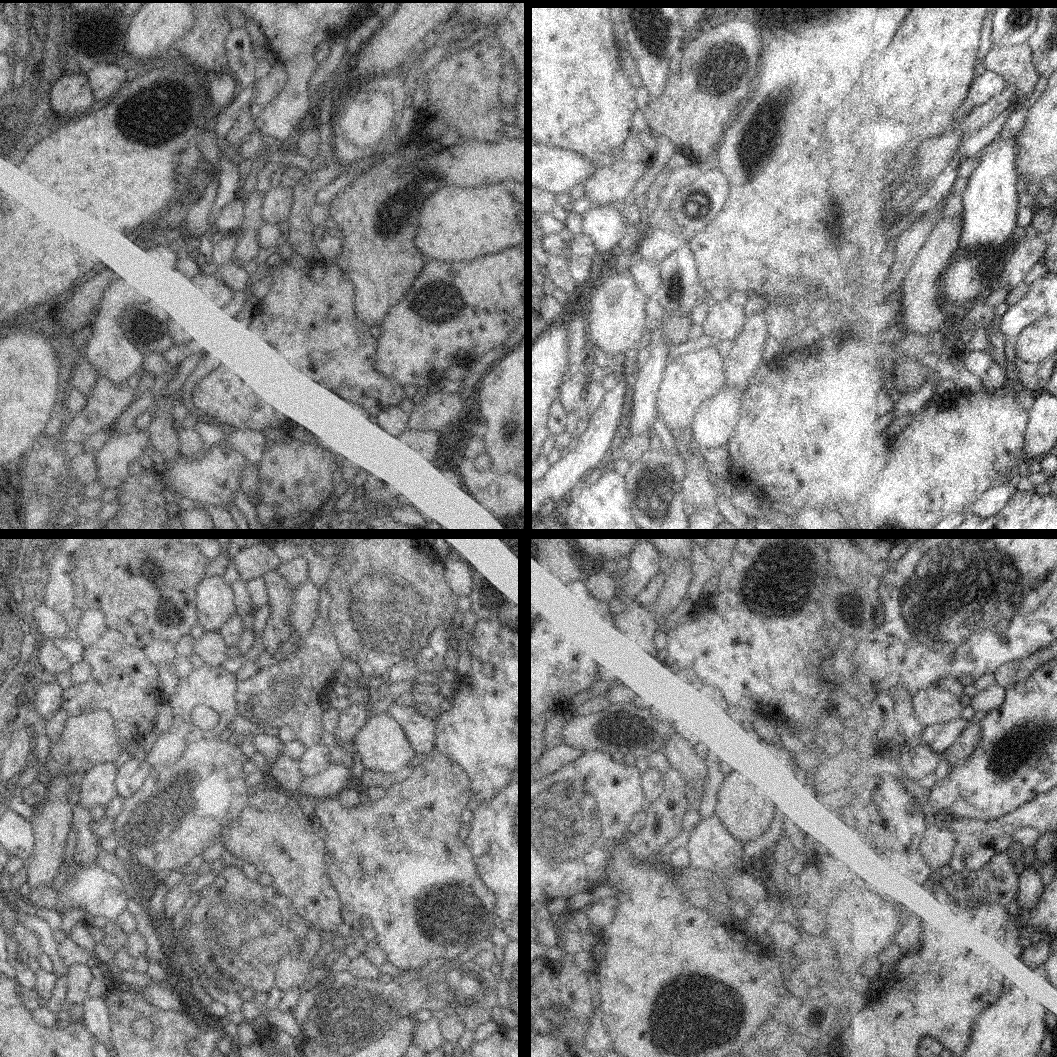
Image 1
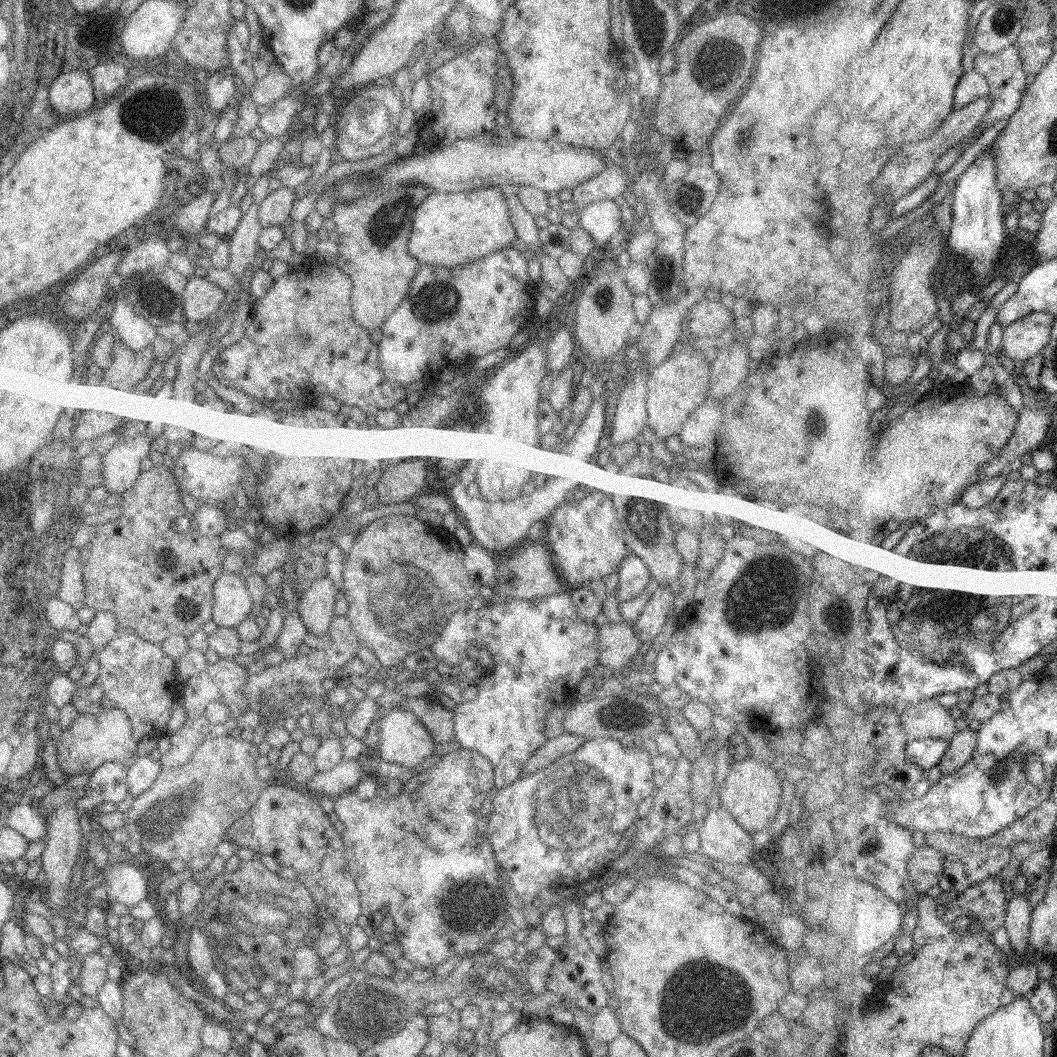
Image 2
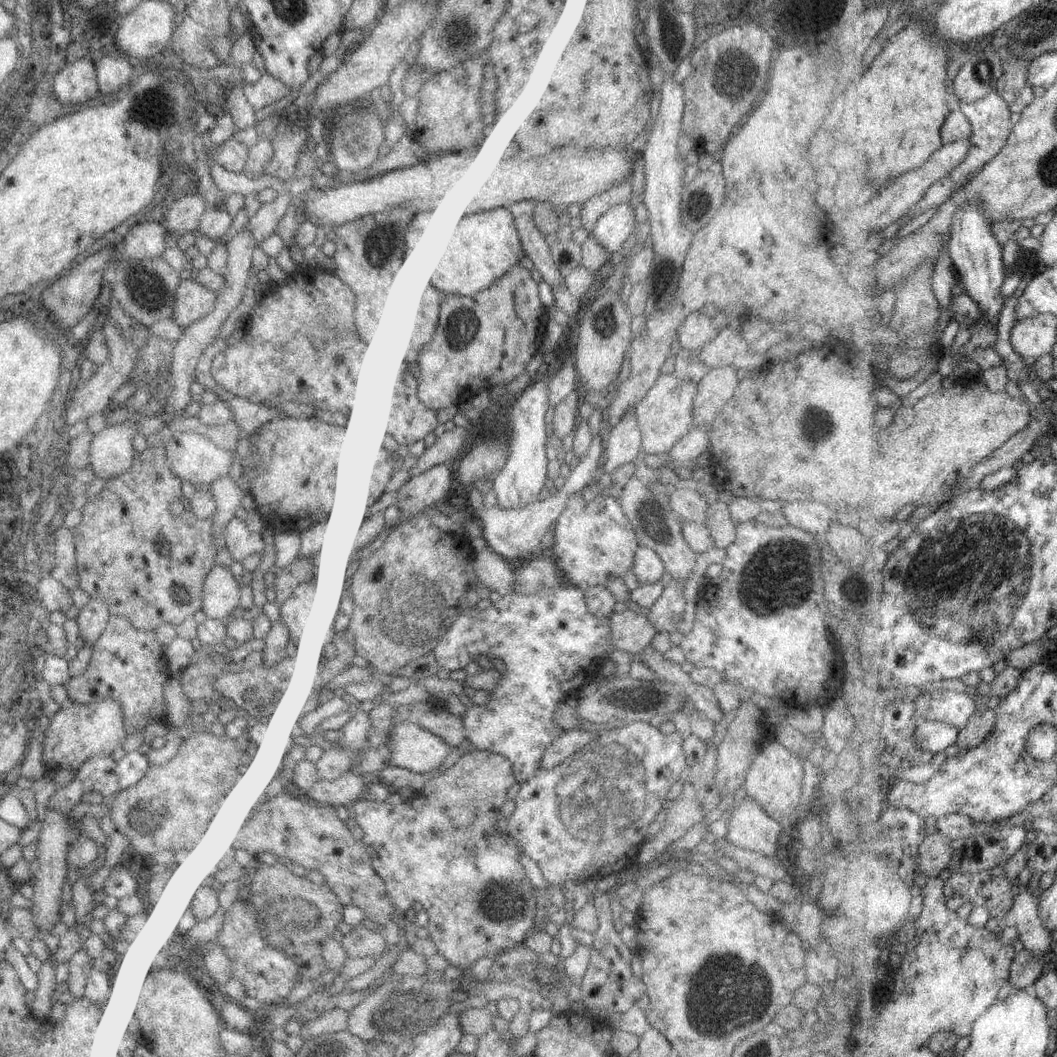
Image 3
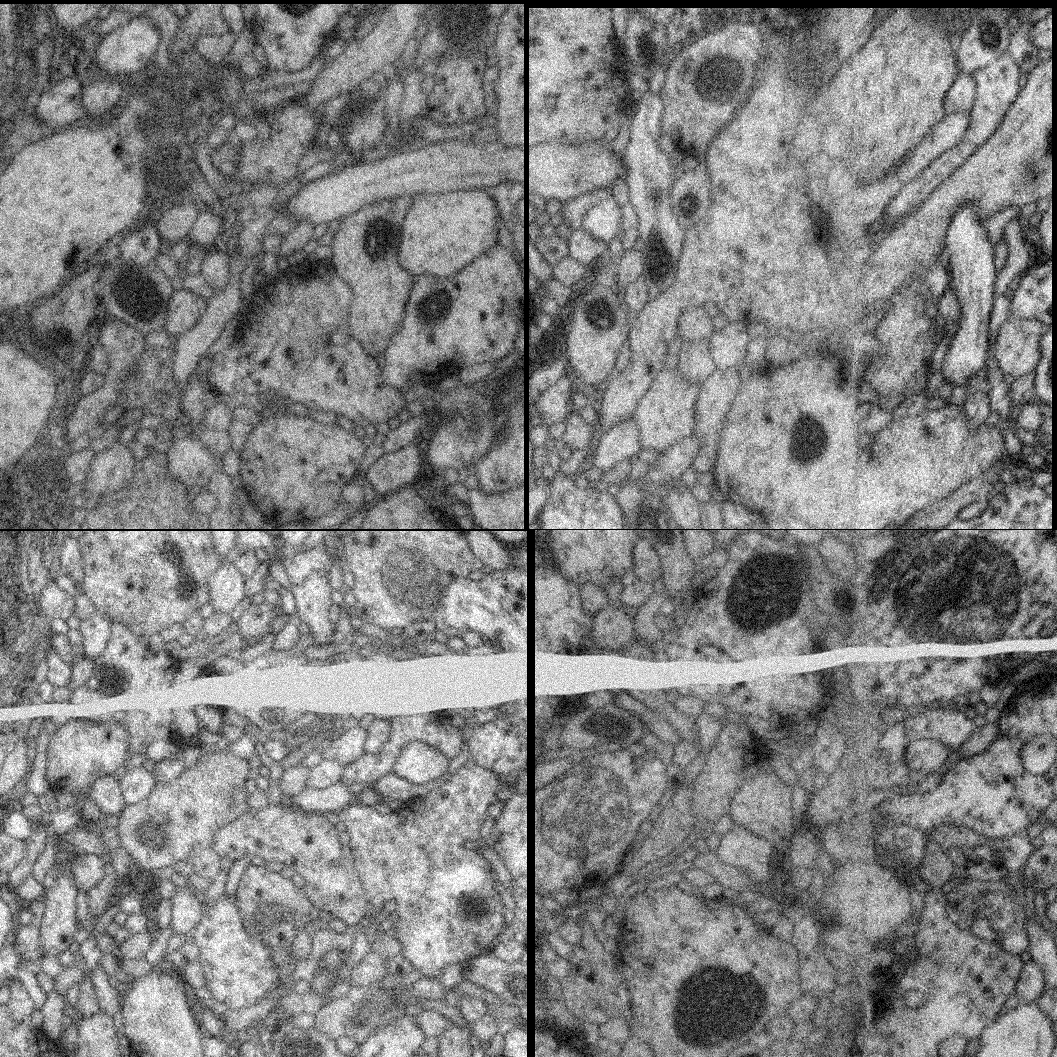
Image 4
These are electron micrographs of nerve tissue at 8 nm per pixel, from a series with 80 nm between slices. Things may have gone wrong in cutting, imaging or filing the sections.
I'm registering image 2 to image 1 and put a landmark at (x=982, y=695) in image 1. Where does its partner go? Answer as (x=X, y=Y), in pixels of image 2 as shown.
(x=972, y=705)

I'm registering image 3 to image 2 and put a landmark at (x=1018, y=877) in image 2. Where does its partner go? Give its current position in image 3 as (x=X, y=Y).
(x=1026, y=858)

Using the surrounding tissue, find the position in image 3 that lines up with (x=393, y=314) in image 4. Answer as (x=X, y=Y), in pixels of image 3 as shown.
(x=429, y=333)

